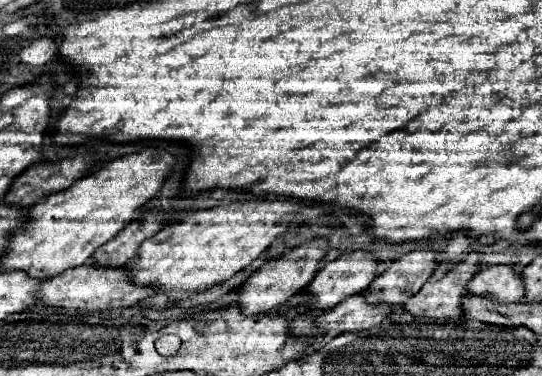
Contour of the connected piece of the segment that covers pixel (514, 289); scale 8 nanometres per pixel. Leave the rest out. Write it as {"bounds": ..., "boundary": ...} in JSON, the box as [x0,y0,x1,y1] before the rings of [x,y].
{"bounds":[467,265,523,303],"boundary":[[[507,265],[485,267],[467,285],[467,295],[491,297],[499,303],[521,303],[523,301],[523,281]]]}

